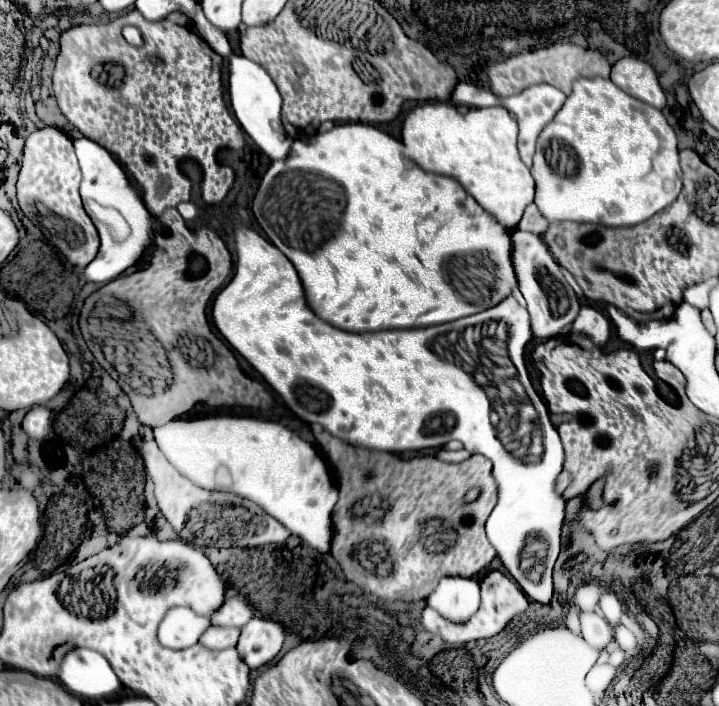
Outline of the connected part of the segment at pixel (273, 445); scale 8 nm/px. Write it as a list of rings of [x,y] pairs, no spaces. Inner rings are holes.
[[[204,417],[190,421],[176,419],[162,427],[154,427],[152,433],[164,457],[192,483],[208,491],[228,491],[244,499],[252,499],[256,505],[268,511],[268,515],[276,517],[292,535],[304,539],[312,549],[328,553],[332,535],[330,513],[338,501],[338,489],[334,487],[328,467],[318,451],[288,427],[252,417]]]

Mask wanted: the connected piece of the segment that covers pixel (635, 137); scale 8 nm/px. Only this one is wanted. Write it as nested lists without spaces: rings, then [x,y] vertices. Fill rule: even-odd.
[[[578,79],[572,95],[538,135],[532,177],[536,181],[534,203],[548,223],[600,223],[606,227],[630,227],[644,223],[666,209],[682,189],[678,141],[660,109],[620,91],[610,79]]]

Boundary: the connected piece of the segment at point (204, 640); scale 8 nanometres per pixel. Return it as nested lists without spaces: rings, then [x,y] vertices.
[[[208,627],[198,643],[204,645],[206,649],[228,649],[234,647],[238,639],[238,627]]]

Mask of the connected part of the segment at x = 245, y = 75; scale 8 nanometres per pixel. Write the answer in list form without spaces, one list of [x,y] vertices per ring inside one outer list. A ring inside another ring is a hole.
[[[242,55],[228,57],[228,95],[232,111],[242,125],[242,129],[250,135],[250,139],[272,159],[284,159],[292,145],[292,139],[286,135],[280,123],[280,105],[282,97],[272,81],[272,77],[254,61]]]

